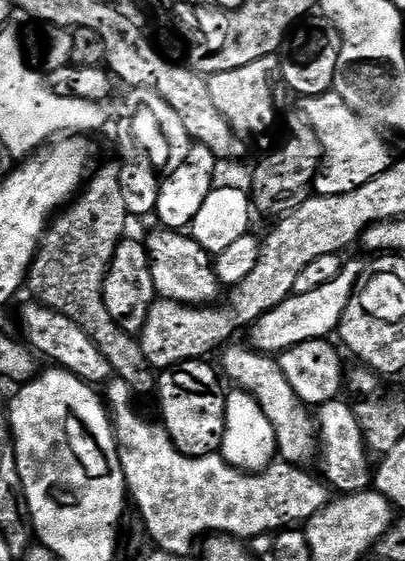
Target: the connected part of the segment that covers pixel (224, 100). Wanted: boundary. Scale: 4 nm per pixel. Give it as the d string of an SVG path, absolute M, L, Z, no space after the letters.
M278 56L245 61L233 71L212 73L207 77L213 107L221 111L227 122L235 128L240 138L259 137L275 125L275 112L279 109L279 89L284 88Z

